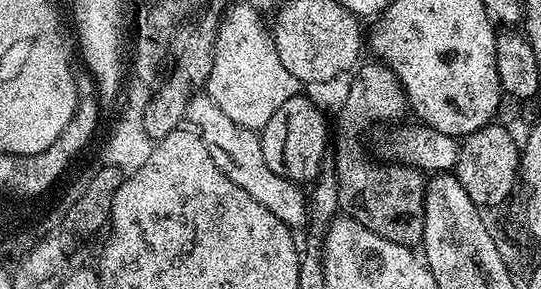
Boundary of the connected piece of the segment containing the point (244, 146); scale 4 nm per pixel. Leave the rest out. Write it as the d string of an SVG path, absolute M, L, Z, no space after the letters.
M193 94L190 97L187 120L207 146L215 166L219 166L219 170L223 170L223 174L227 174L235 186L247 190L247 194L251 194L259 206L267 206L267 210L271 210L271 214L275 214L275 218L282 220L290 230L297 230L300 224L302 227L306 223L307 196L305 192L301 193L302 185L275 174L275 170L267 166L267 158L263 158L261 137L254 129L232 121L208 94Z

